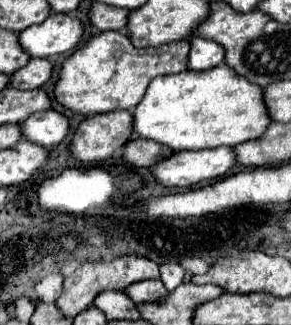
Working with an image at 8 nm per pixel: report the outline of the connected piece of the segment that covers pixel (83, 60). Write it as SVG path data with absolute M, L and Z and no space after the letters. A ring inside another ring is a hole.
M103 31L93 35L87 43L77 47L63 63L61 67L61 77L55 85L55 97L57 101L77 113L83 115L97 115L97 113L107 113L115 109L127 109L133 111L137 103L143 99L145 89L149 81L157 75L171 75L171 73L181 73L187 69L187 51L189 51L189 41L175 41L169 45L161 47L133 47L131 39L119 31Z

